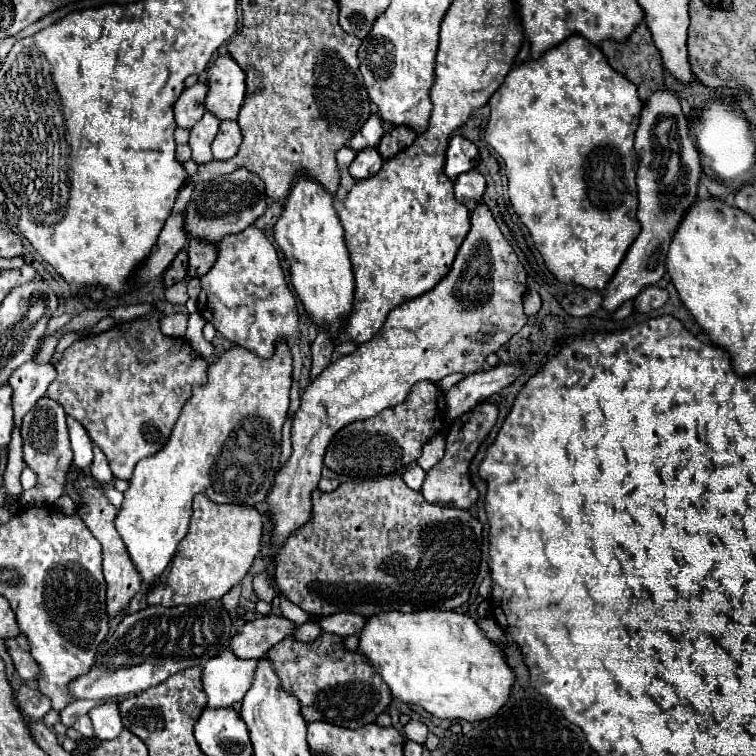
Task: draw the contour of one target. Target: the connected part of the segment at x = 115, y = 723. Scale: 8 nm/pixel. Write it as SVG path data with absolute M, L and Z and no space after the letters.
M108 701L106 705L94 707L90 713L92 719L92 727L94 727L94 735L100 741L110 741L116 735L120 735L122 731L122 719L118 713L118 705L116 701Z

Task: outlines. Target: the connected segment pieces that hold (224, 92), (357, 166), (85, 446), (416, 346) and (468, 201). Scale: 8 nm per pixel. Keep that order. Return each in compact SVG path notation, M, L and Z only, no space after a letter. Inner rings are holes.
M220 55L208 69L206 109L218 119L236 119L244 103L246 75L230 55Z
M368 147L366 151L358 153L356 159L352 161L350 165L350 175L354 179L366 179L366 177L372 177L380 171L384 159L382 155L378 155L378 149L376 147Z
M68 417L66 419L68 429L70 429L70 441L72 441L72 451L74 451L74 465L88 469L92 465L92 441L86 433L86 429L74 419Z
M480 203L476 211L472 213L472 229L468 237L464 239L462 247L458 249L458 255L456 255L456 261L450 273L428 293L392 309L378 335L358 345L354 353L332 361L330 367L326 367L326 371L322 371L322 375L318 375L312 381L312 385L304 391L300 409L296 411L294 421L292 421L292 449L294 449L292 457L278 471L274 479L274 487L266 499L272 511L272 523L274 523L272 545L276 551L300 525L306 523L306 519L310 519L310 513L312 513L310 495L318 487L320 471L322 471L322 457L324 457L328 443L336 435L336 431L348 423L374 417L382 409L402 403L408 397L412 385L422 379L440 381L442 377L456 373L456 371L464 375L482 371L486 357L490 353L496 353L504 343L508 343L526 325L526 315L522 311L524 293L526 293L526 271L522 263L518 261L510 243L500 233L490 209L484 203Z
M466 171L462 173L456 181L454 181L454 191L456 191L456 199L460 203L464 203L470 211L474 211L474 207L482 201L484 191L486 191L486 181L482 177L482 173L478 171Z

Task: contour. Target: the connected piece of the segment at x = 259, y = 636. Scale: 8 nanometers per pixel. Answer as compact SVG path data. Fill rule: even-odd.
M266 615L256 621L248 621L232 637L230 649L236 657L260 659L268 653L270 647L274 647L274 643L294 633L294 627L296 625L290 619L278 615Z

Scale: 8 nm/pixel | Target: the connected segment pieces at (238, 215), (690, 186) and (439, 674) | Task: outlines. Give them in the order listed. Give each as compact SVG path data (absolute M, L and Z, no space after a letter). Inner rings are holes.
M240 167L230 175L222 175L206 183L200 191L194 193L186 207L186 231L190 237L220 241L224 235L244 231L250 227L260 215L264 215L268 207L264 183L252 171Z
M668 89L652 93L648 103L644 105L642 115L640 115L640 125L638 125L638 131L636 131L636 145L634 147L636 147L636 155L638 155L638 161L640 161L638 169L636 169L636 185L638 185L638 221L642 225L642 231L636 237L636 241L630 245L630 249L628 249L624 261L620 263L616 275L612 277L612 281L604 289L604 299L602 299L602 309L604 311L616 311L624 301L634 299L644 287L656 285L662 279L662 275L666 273L664 261L666 261L670 241L674 237L674 231L678 229L678 223L686 215L686 211L696 203L698 181L700 181L700 175L702 175L698 149L694 147L694 143L688 135L688 123L682 115L680 101L678 101L676 93L672 93Z
M388 611L388 613L378 613L378 615L372 615L366 623L366 627L362 629L360 633L360 647L358 651L362 655L368 657L368 663L382 675L382 679L386 681L386 685L390 687L392 691L392 697L404 701L404 703L416 703L420 707L424 707L430 715L434 717L440 717L440 719L464 719L464 721L484 721L484 719L490 719L494 715L498 715L498 711L506 705L508 697L510 697L510 691L514 687L514 681L516 681L516 675L514 671L508 667L506 663L506 657L504 657L504 649L500 649L494 641L490 641L484 631L478 627L478 621L470 615L464 615L464 613L456 613L456 611L414 611L414 613L400 613L400 611Z

